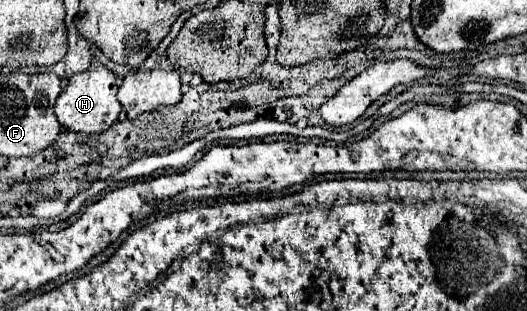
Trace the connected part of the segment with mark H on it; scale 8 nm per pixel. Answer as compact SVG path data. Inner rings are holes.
M93 57L91 65L87 71L77 73L69 79L65 91L57 97L55 103L55 117L61 123L63 129L67 131L81 131L81 133L101 133L109 129L119 113L121 113L121 103L117 101L117 77L113 71L109 71L103 63Z

